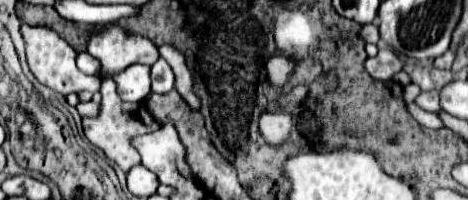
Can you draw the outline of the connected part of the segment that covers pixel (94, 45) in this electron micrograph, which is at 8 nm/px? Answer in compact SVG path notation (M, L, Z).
M112 26L100 34L94 34L88 42L88 52L102 62L104 74L116 74L132 64L152 66L158 60L158 48L148 38L124 34Z

